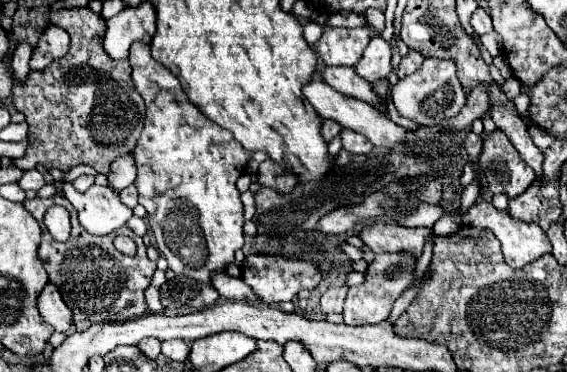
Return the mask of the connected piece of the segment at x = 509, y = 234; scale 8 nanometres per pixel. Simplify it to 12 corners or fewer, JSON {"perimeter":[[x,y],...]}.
{"perimeter":[[491,202],[457,212],[461,222],[485,228],[501,242],[505,262],[523,268],[551,254],[537,224],[511,218]]}

